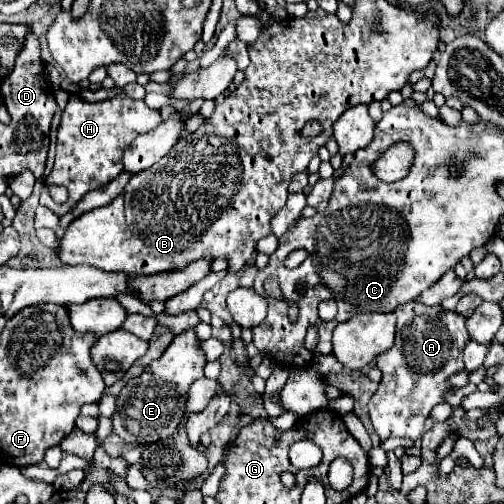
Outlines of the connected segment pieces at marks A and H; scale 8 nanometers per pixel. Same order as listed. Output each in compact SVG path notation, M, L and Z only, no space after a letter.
M416 301L396 307L394 313L398 317L396 341L392 349L376 359L376 365L382 371L382 381L368 403L372 425L382 441L388 437L422 437L430 409L436 403L442 403L444 395L450 391L448 377L464 371L462 351L470 341L466 317L456 311L444 311L438 305L428 307Z
M72 93L58 129L54 169L46 177L46 185L64 185L68 189L68 199L64 205L58 205L50 199L46 191L44 197L40 195L40 203L52 209L56 215L68 213L88 191L104 187L114 177L118 177L122 173L122 153L128 149L128 145L138 135L156 129L160 123L160 111L150 109L144 101L136 101L126 95L116 95L106 101L88 103L82 101L78 93Z

